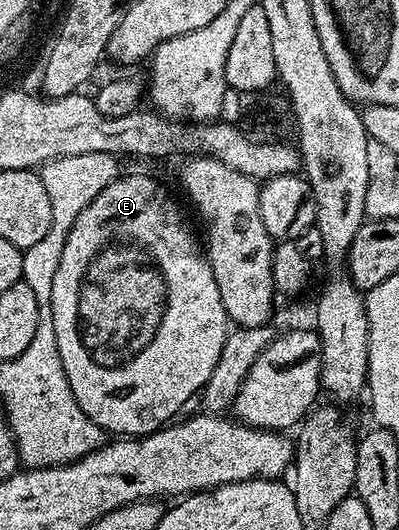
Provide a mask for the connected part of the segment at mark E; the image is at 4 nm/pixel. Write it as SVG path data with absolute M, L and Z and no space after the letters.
M120 174L119 178L114 179L108 187L101 189L101 193L97 193L97 197L93 197L93 201L83 212L75 219L73 229L69 233L69 237L65 241L65 249L61 249L61 261L57 265L57 274L53 276L53 293L51 294L51 306L49 308L49 326L57 337L57 353L61 353L61 365L65 369L65 377L69 381L69 389L73 393L73 397L77 401L77 405L81 405L81 413L85 413L85 417L89 417L89 421L96 423L103 432L111 437L138 437L140 435L151 435L158 431L160 427L166 427L176 418L175 415L191 398L198 396L202 392L203 387L209 381L209 377L213 373L213 369L217 365L217 361L221 357L221 349L225 345L229 334L229 320L225 313L225 305L221 305L221 293L217 293L217 281L213 277L213 269L211 262L207 259L204 248L197 240L191 236L189 228L183 224L183 215L179 212L179 207L173 200L167 196L167 191L155 179L150 179L147 175L127 175Z

